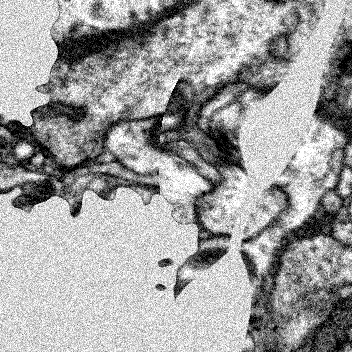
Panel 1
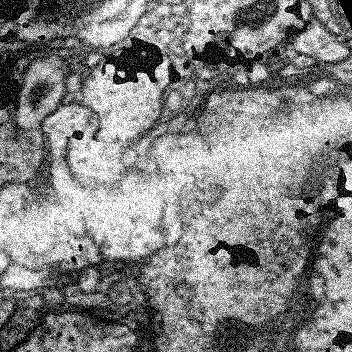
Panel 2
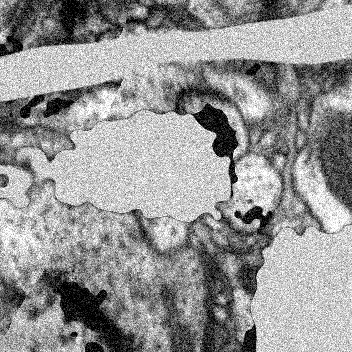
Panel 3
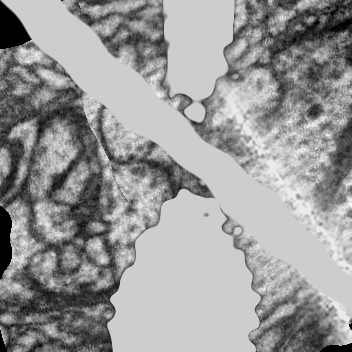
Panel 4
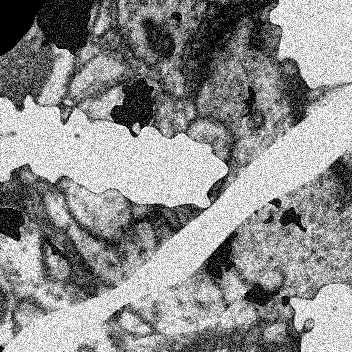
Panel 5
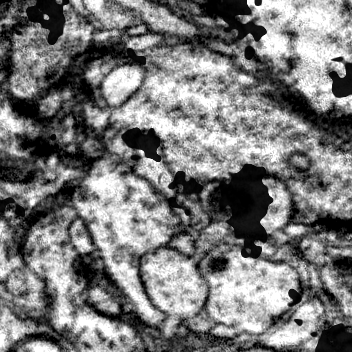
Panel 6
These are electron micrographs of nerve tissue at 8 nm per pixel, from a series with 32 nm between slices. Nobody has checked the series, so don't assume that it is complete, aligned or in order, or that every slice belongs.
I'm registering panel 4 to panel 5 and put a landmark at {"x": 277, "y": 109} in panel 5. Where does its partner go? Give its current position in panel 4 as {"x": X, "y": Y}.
{"x": 335, "y": 116}

